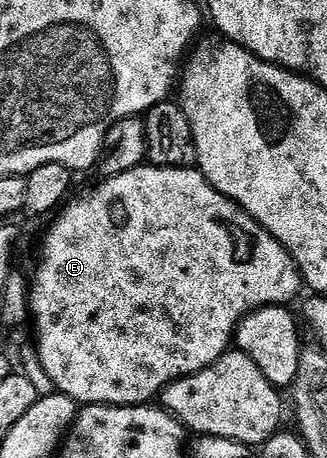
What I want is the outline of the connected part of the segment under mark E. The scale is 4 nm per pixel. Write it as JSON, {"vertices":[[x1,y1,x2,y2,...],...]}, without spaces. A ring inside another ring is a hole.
{"vertices":[[146,163,135,171,123,171,123,175,106,177,100,183,102,185,95,186,90,193,82,197,74,196,52,218,53,226,45,233,41,262,37,270,32,270,29,287,29,312,31,325,37,328,37,357,41,360,41,369,49,376,56,392,66,393,82,406,150,404,160,398,172,381,203,371,224,353,230,352,237,336,237,325,249,313,268,305,288,306,289,300,303,289,301,273,283,243,272,237,258,221,251,219,247,211,227,199,227,195,215,191,200,169,161,169,158,165]]}

